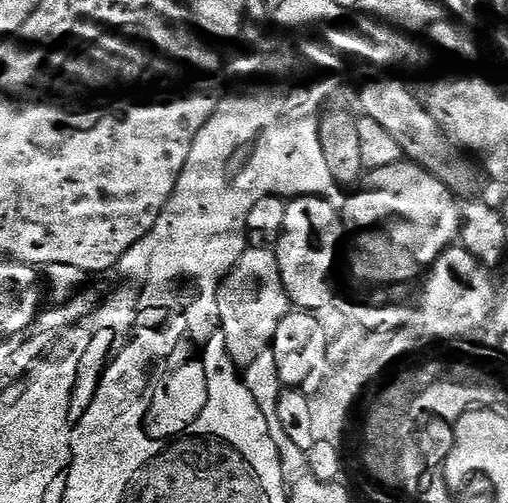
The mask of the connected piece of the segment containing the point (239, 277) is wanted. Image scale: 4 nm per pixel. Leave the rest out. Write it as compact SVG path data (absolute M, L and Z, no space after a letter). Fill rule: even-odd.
M250 246L246 249L231 274L222 281L221 288L217 291L217 300L227 353L233 366L237 368L237 374L247 385L247 393L255 397L255 405L259 405L267 421L271 441L275 441L275 449L279 449L279 461L283 465L286 484L295 484L309 475L309 453L299 449L289 440L282 423L279 422L277 412L283 388L279 369L275 369L273 338L275 329L279 329L283 317L289 315L291 304L283 289L276 250L268 246Z

